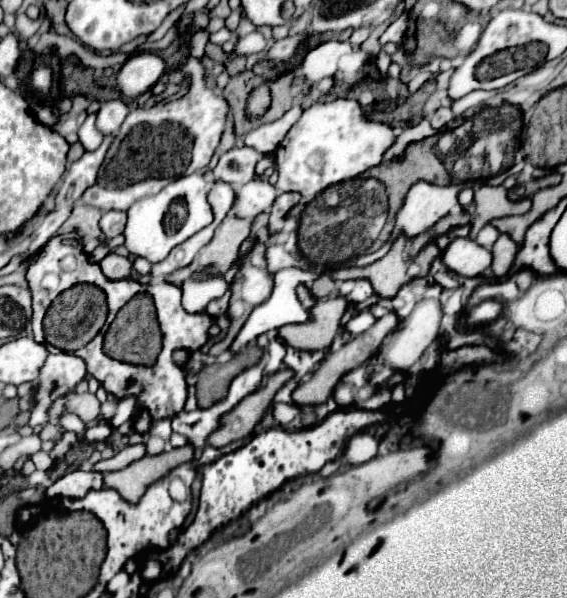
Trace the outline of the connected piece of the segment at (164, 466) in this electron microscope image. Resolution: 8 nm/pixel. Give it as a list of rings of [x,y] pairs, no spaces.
[[[193,446],[173,448],[171,452],[161,452],[157,456],[143,456],[137,464],[129,464],[129,468],[117,472],[105,472],[103,484],[105,488],[117,490],[127,502],[135,504],[147,486],[163,476],[167,476],[175,466],[193,460]]]

